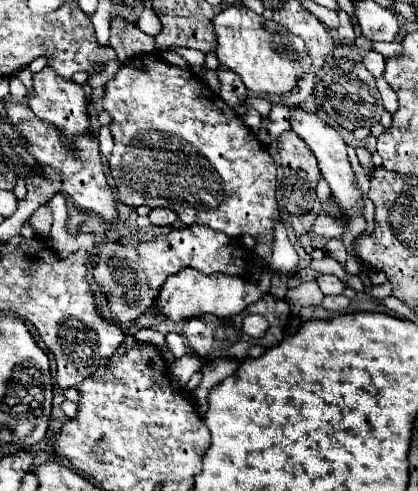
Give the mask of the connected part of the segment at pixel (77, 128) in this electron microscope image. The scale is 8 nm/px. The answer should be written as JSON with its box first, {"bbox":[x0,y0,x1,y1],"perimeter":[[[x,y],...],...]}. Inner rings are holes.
{"bbox":[27,66,91,142],"perimeter":[[[49,66],[33,74],[33,94],[27,100],[27,104],[41,120],[49,120],[55,128],[59,128],[65,142],[71,142],[75,136],[87,132],[87,126],[91,126],[91,118],[87,118],[89,114],[83,86],[79,86],[73,80],[59,78],[53,70],[49,70]]]}

